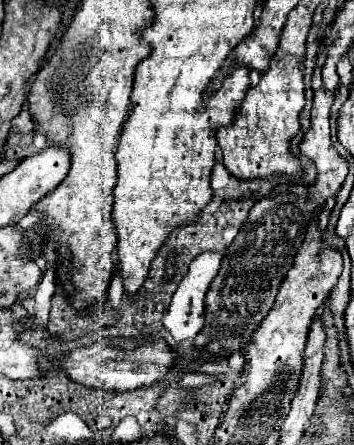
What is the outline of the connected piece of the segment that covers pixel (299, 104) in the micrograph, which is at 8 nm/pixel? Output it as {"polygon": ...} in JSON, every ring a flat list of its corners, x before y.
{"polygon":[[282,48,270,60,268,70,262,74,258,86,252,86,244,104,236,112,230,126,216,132,216,140,224,154,224,166,236,178,268,178,272,174,302,174,300,162,290,154,290,138,300,130,298,114,304,108,304,82,302,82,304,54,290,54]]}

